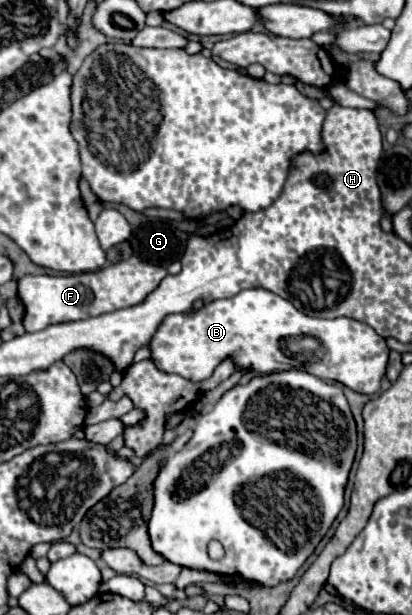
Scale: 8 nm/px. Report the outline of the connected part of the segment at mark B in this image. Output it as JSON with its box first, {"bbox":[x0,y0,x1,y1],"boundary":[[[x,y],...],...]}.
{"bbox":[148,288,390,394],"boundary":[[[246,288],[232,298],[212,300],[204,304],[200,310],[168,314],[160,322],[148,346],[152,352],[150,358],[158,370],[166,374],[178,374],[190,382],[202,382],[210,378],[222,360],[232,358],[236,370],[254,370],[258,374],[272,374],[282,370],[304,370],[324,380],[336,380],[360,394],[376,394],[380,390],[380,382],[386,374],[386,364],[390,354],[386,340],[380,334],[376,334],[368,324],[346,316],[332,318],[332,320],[308,316],[296,310],[292,302],[284,300],[282,296],[266,288]]]}

